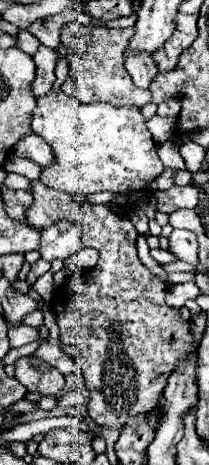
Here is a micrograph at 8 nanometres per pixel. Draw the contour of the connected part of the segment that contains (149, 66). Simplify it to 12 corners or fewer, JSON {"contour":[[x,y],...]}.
{"contour":[[153,58],[125,62],[133,84],[149,90],[159,72]]}

